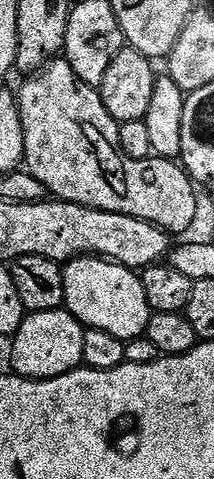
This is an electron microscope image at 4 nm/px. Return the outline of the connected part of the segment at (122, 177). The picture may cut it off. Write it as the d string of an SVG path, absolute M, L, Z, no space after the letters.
M68 60L50 61L25 81L28 82L18 89L22 131L26 139L24 165L27 173L34 175L34 179L38 179L38 183L42 183L44 190L55 200L146 219L146 223L154 223L170 235L184 233L195 223L197 186L183 164L155 155L146 159L130 159L130 155L123 153L118 143L120 122L112 118L110 111L106 111L99 92L78 79Z

